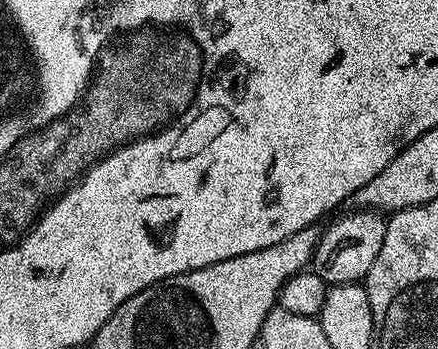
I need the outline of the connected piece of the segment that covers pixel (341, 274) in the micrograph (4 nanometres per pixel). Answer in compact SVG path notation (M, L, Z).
M378 211L353 212L343 217L335 216L335 221L326 230L321 230L318 245L314 248L312 272L320 275L327 286L365 282L368 271L372 271L372 263L376 263L376 255L380 255L380 246L384 244L387 218Z

